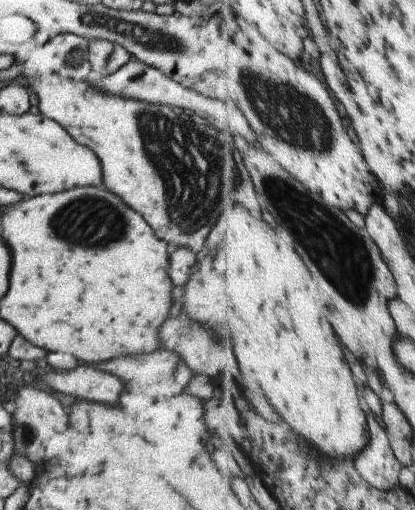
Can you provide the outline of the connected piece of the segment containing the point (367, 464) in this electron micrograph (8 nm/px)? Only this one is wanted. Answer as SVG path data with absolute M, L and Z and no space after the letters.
M371 416L371 444L355 457L355 464L363 477L379 490L395 490L399 486L399 460L389 444L383 424Z

